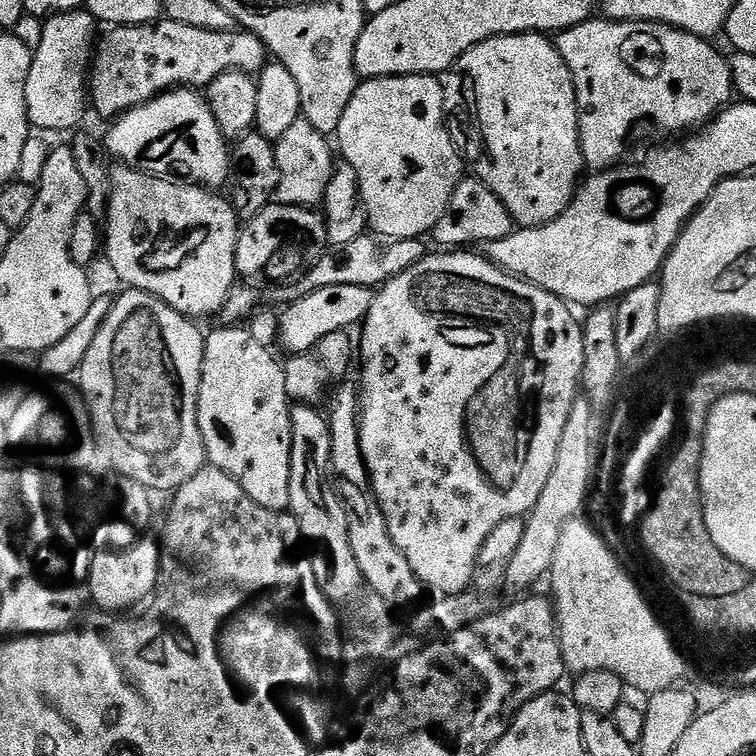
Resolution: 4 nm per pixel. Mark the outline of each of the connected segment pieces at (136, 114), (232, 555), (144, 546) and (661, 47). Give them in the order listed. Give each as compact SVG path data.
M174 88L115 117L111 121L112 129L109 130L108 142L106 141L107 155L112 158L117 156L121 165L139 168L142 172L164 174L167 173L167 168L173 168L177 177L187 178L212 190L219 189L219 184L227 185L230 180L230 144L215 120L209 101L200 95L199 91L191 88Z
M211 466L198 470L198 474L190 478L190 482L175 489L172 498L172 505L168 508L168 521L164 524L164 540L162 539L167 551L169 548L176 556L189 556L190 559L197 560L208 571L208 576L212 579L209 581L220 586L231 586L244 594L281 592L284 596L292 596L296 592L301 610L308 615L310 623L316 624L321 654L328 660L341 659L342 632L341 629L340 632L336 629L337 609L318 586L314 566L302 547L300 527L293 516L287 511L275 512L266 510L266 506L258 506L258 502L254 502L254 498L250 498L250 494L246 494L246 490L242 490L242 486L234 482L234 478L230 478L230 474Z
M140 538L129 548L120 551L97 551L93 555L86 587L91 603L97 604L100 607L97 609L101 613L124 614L129 610L139 609L157 591L156 583L160 580L162 548L157 541L156 544L152 540Z
M593 18L559 33L554 43L576 84L576 105L580 108L580 149L585 165L592 170L617 167L627 157L624 155L628 152L628 143L636 131L644 136L687 133L715 120L734 100L729 57L716 52L712 45L715 43L705 37L671 28L668 24Z

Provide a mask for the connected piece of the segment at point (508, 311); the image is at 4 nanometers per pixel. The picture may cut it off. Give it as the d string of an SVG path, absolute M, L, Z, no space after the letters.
M440 250L437 256L426 254L417 264L410 266L410 270L402 270L402 274L380 285L369 312L363 318L359 329L360 340L358 336L360 445L372 483L372 493L376 495L376 501L386 518L390 538L394 538L394 546L406 554L410 570L414 570L425 589L433 588L436 594L445 596L467 592L473 587L478 576L480 551L486 538L494 534L494 526L498 526L498 522L506 522L506 518L527 517L538 498L542 498L542 490L546 490L546 482L558 458L558 442L562 442L562 430L566 430L566 422L572 407L578 403L578 393L582 388L580 375L584 361L584 329L581 321L576 321L572 313L575 311L554 294L503 272L483 254L476 253L475 256L472 252L475 251Z

